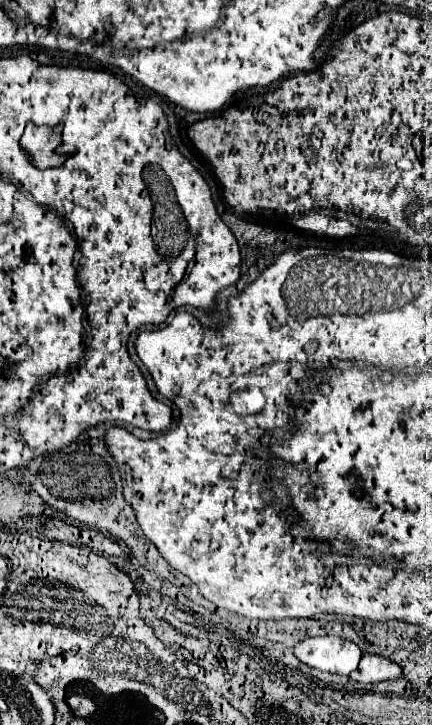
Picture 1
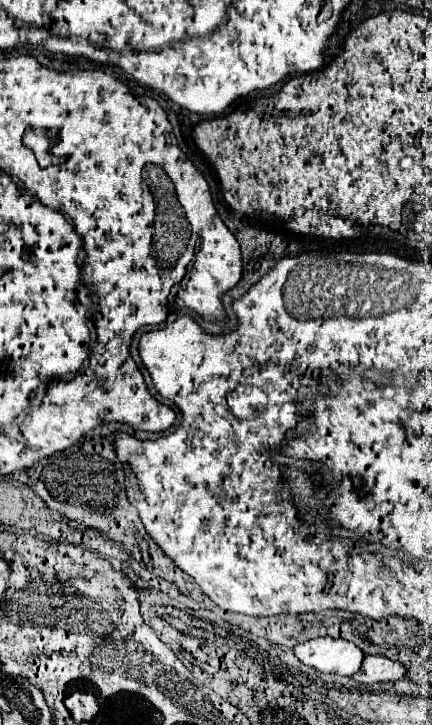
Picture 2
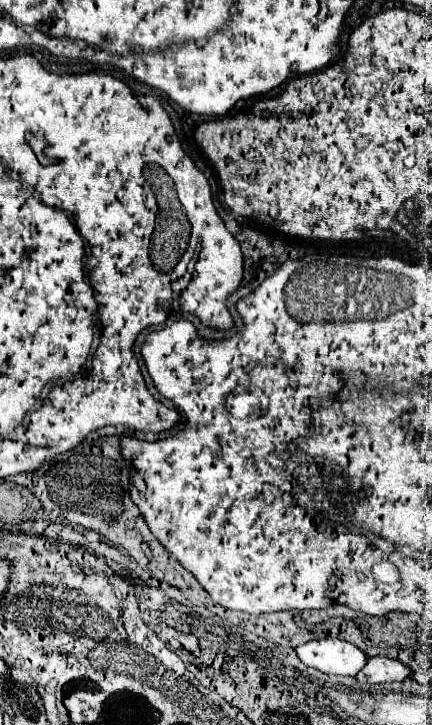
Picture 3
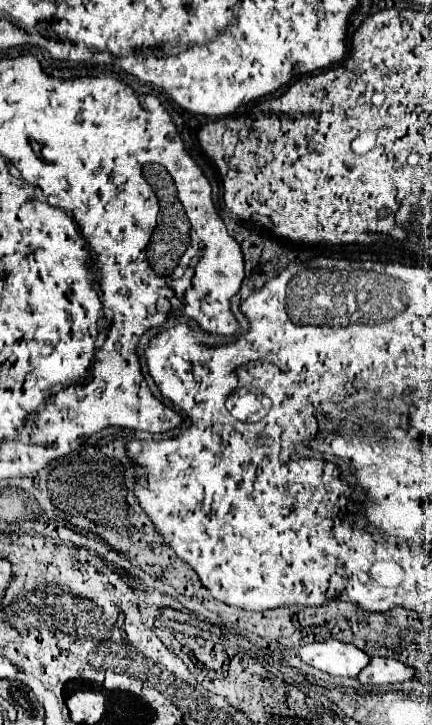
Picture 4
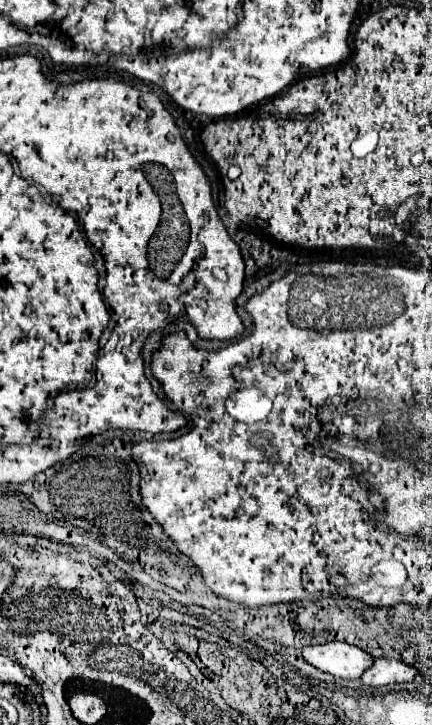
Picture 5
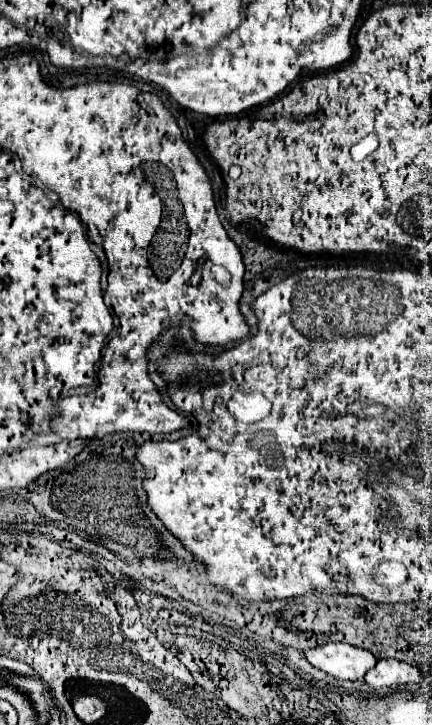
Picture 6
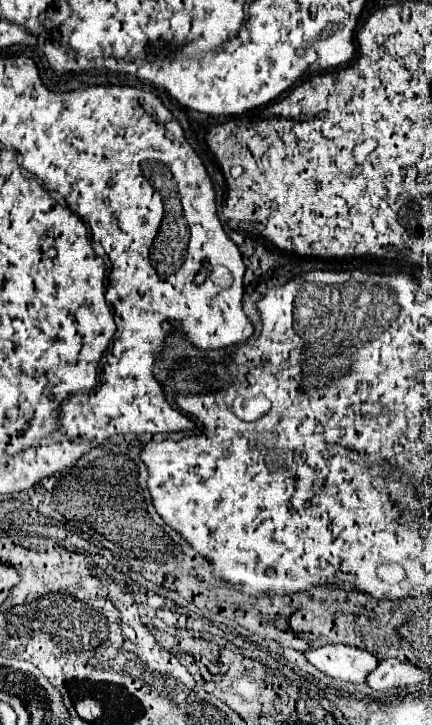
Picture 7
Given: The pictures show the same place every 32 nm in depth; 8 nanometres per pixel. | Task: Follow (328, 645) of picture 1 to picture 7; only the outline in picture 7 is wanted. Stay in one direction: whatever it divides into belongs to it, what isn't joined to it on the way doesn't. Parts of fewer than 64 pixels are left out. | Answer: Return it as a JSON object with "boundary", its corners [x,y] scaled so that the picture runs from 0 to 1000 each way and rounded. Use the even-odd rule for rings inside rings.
{"boundary":[[[769,888],[718,897],[708,899],[708,908],[755,932],[810,943],[847,943],[852,930],[875,916],[856,899],[801,888]]]}

